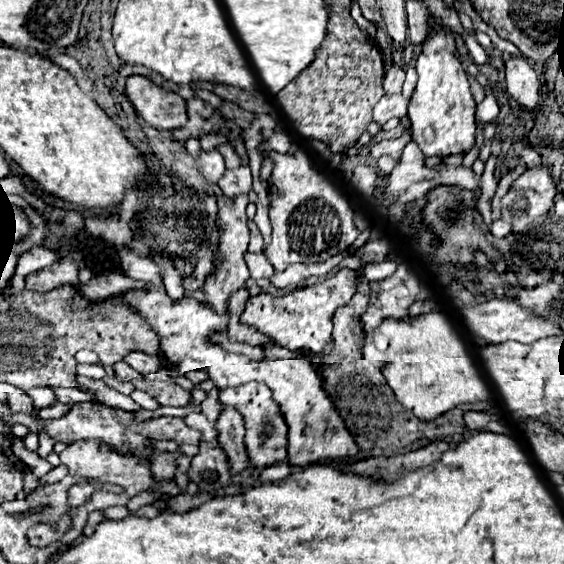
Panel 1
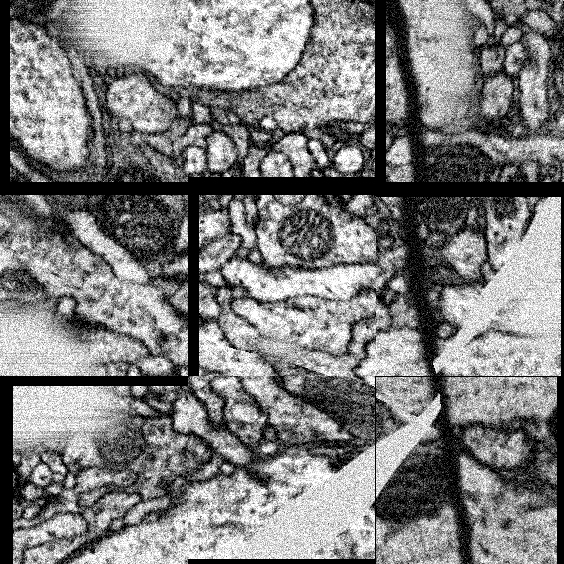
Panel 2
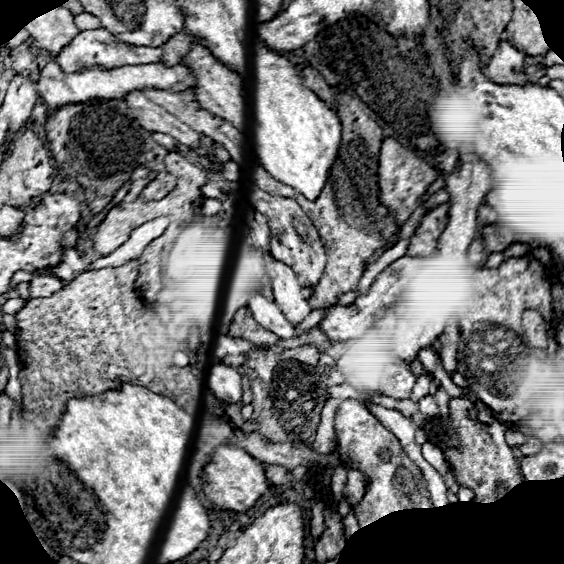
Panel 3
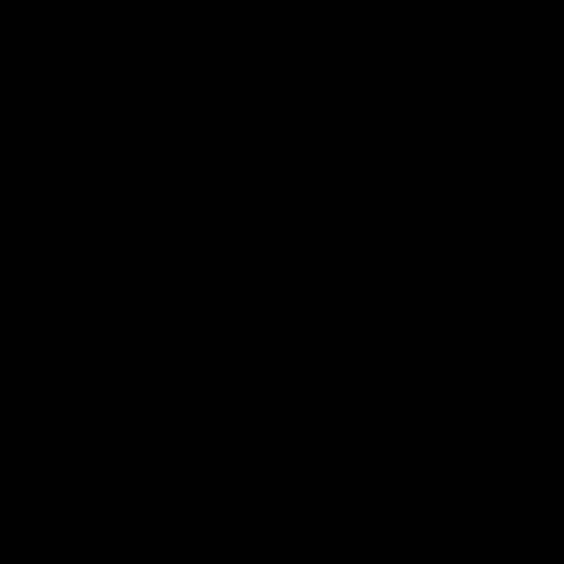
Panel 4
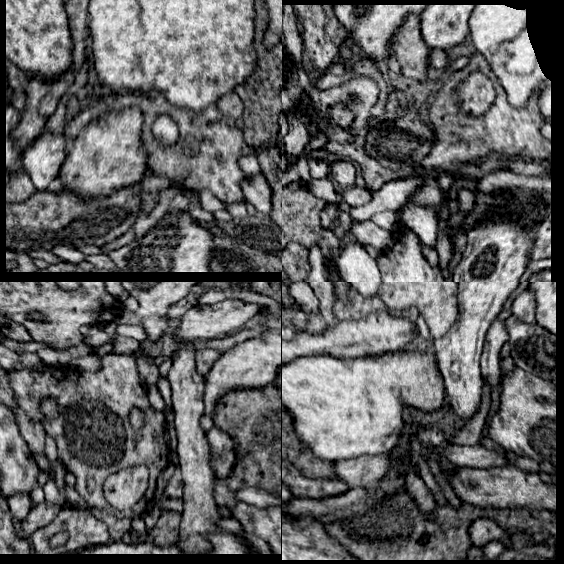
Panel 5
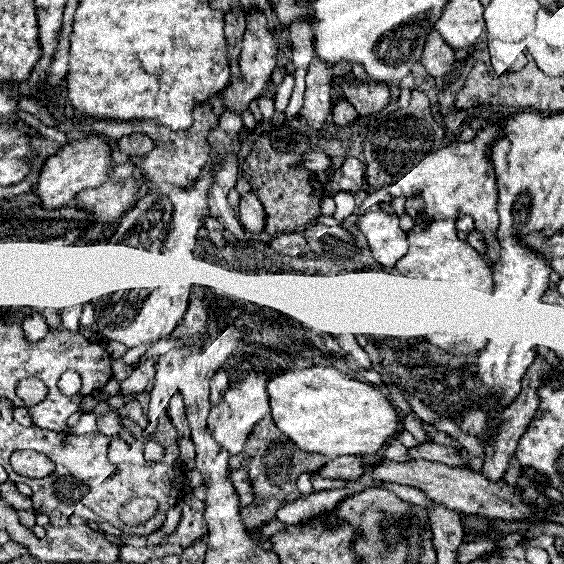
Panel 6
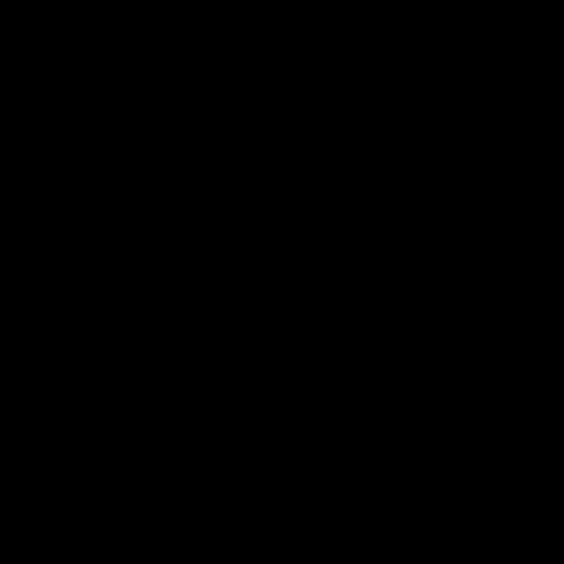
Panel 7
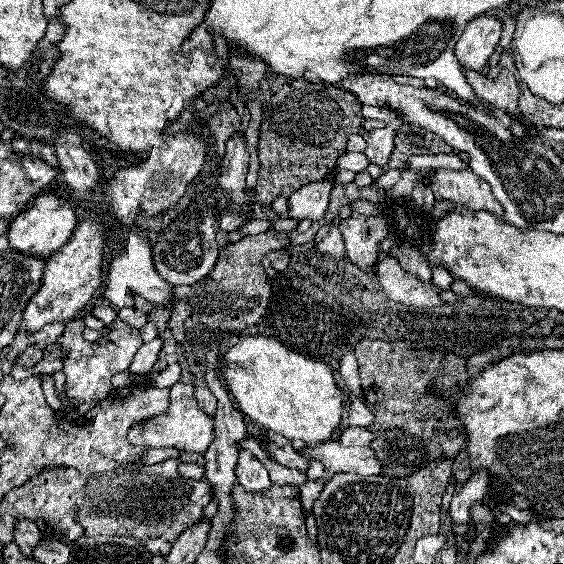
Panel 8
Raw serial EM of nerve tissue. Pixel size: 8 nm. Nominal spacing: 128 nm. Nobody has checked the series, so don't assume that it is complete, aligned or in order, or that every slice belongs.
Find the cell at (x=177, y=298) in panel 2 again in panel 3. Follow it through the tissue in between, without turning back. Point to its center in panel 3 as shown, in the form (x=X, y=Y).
(x=344, y=322)

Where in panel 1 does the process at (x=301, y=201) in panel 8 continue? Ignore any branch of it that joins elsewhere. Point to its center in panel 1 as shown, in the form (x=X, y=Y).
(x=213, y=166)

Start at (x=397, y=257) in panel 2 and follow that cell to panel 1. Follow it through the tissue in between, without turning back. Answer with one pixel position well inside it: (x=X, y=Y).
(x=259, y=267)

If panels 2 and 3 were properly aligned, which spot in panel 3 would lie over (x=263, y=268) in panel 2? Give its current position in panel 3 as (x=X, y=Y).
(x=266, y=290)

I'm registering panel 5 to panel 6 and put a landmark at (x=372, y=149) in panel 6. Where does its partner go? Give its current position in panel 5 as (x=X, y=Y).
(x=363, y=147)

